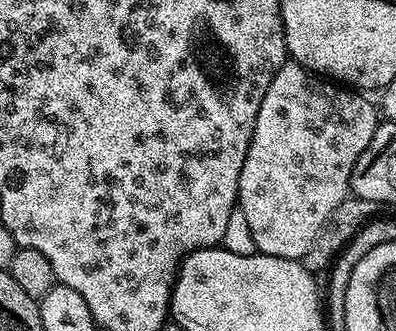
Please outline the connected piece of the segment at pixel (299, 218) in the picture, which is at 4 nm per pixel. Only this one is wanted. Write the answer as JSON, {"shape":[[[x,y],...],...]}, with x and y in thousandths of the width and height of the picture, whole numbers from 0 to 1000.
{"shape":[[[735,181],[720,184],[717,202],[697,221],[692,242],[682,242],[682,266],[672,266],[672,290],[662,290],[662,326],[652,326],[652,363],[641,363],[641,399],[631,423],[631,447],[621,459],[621,495],[611,495],[601,601],[601,631],[621,650],[631,701],[641,710],[641,737],[654,764],[672,773],[765,785],[773,761],[783,761],[783,749],[793,749],[793,725],[803,725],[803,701],[813,701],[833,640],[843,640],[843,628],[854,628],[854,616],[864,616],[864,604],[874,604],[884,592],[894,495],[904,495],[904,471],[914,471],[914,459],[924,459],[924,435],[934,435],[934,411],[944,411],[949,396],[955,332],[952,323],[949,332],[939,323],[939,308],[929,296],[937,293],[886,266],[871,266],[816,230],[801,230],[770,199],[755,199],[750,187]]]}

